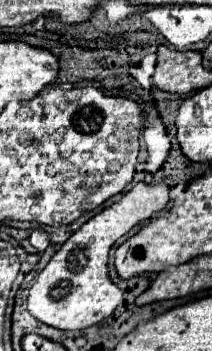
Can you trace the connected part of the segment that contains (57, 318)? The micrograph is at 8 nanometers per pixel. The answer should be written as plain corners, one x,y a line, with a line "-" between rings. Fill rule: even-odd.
138,182
122,196
122,200
114,202
112,206
90,218
62,244
62,248
38,274
28,294
28,312
42,324
60,330
84,330
108,318
124,298
122,290
116,288
108,276
108,252
112,244
128,234
136,224
164,210
170,202
168,194
170,188
166,184

